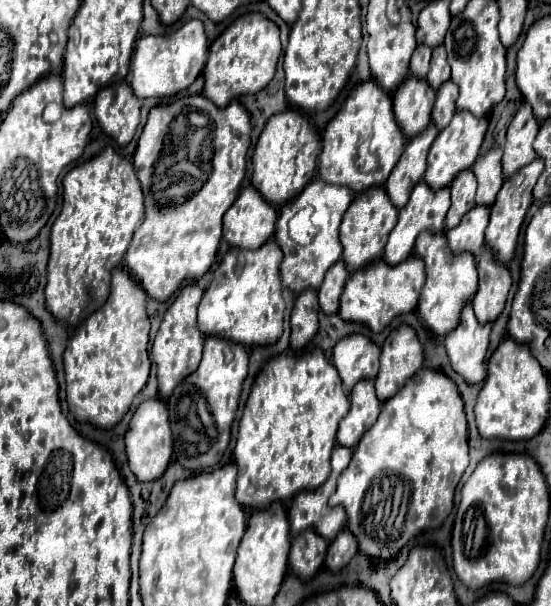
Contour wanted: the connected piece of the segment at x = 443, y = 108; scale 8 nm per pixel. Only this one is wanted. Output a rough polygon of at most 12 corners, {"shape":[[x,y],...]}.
{"shape":[[452,79],[436,89],[432,121],[440,131],[456,111],[458,87]]}

